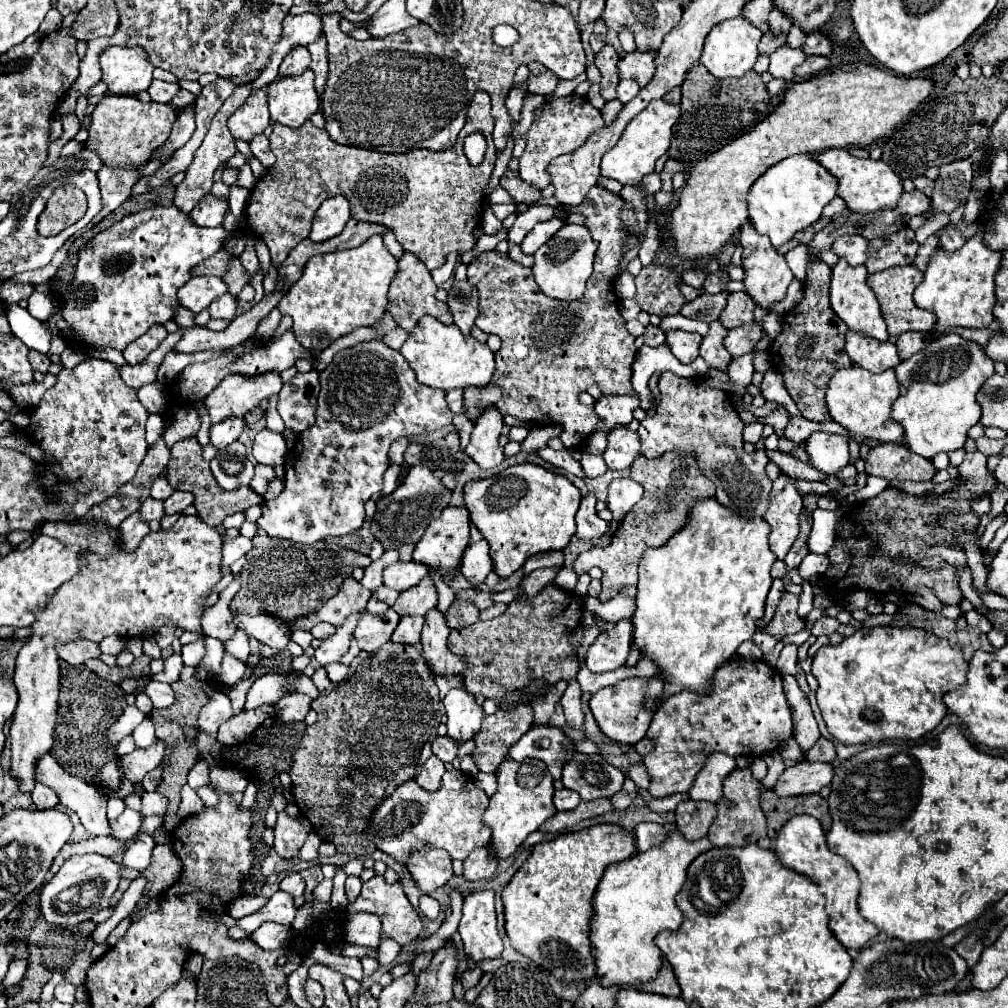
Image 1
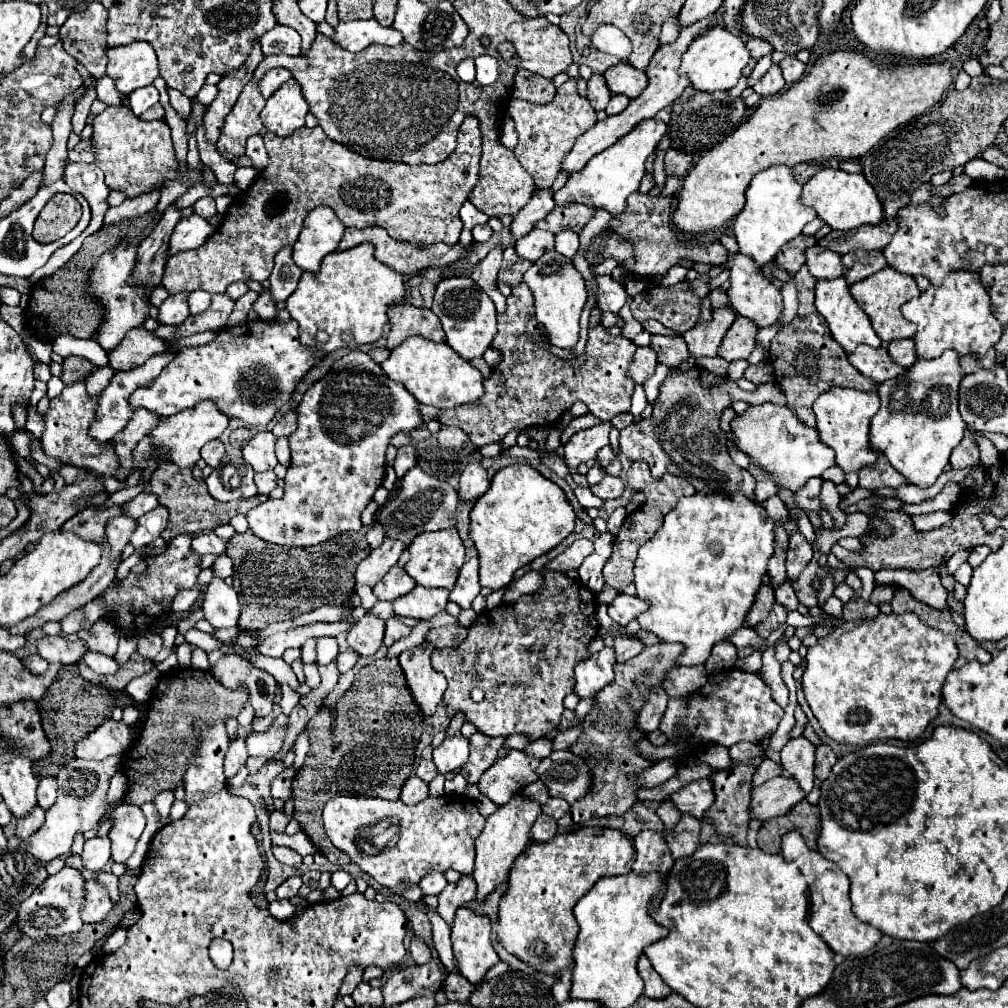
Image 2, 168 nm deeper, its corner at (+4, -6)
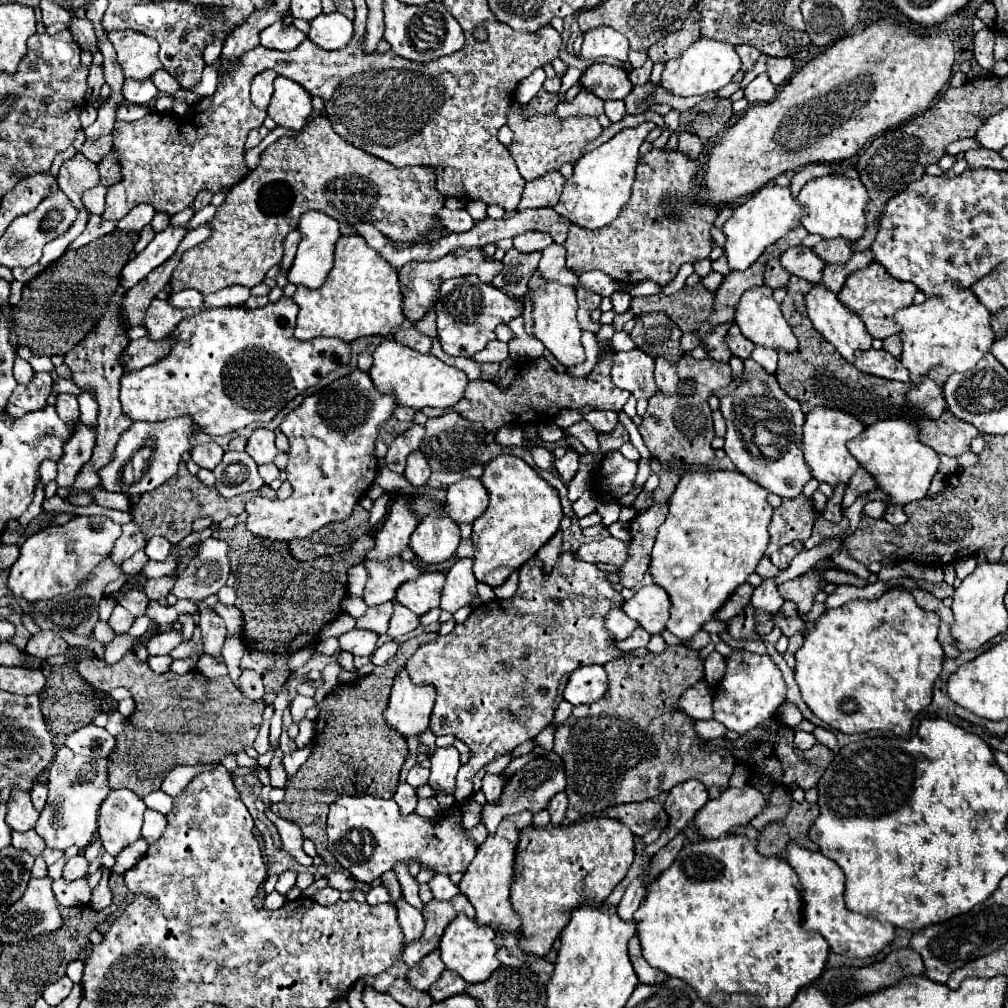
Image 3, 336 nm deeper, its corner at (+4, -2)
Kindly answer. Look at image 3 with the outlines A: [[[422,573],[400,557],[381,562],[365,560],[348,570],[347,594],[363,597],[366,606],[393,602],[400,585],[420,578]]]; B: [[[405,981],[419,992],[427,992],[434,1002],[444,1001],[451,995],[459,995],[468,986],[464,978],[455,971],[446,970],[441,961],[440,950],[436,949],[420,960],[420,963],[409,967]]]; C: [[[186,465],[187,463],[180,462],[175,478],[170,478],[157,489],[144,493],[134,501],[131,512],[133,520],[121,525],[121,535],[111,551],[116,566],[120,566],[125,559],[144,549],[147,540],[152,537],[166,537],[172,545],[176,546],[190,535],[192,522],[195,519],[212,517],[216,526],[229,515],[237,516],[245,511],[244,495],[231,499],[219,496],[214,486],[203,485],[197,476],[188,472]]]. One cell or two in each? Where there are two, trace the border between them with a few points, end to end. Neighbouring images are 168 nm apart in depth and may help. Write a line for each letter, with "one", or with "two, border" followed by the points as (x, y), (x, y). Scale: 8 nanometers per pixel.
A: two, border (363, 563), (367, 572), (363, 596)
B: two, border (445, 969), (435, 981), (427, 991)
C: two, border (133, 520), (144, 527), (144, 538), (146, 540)

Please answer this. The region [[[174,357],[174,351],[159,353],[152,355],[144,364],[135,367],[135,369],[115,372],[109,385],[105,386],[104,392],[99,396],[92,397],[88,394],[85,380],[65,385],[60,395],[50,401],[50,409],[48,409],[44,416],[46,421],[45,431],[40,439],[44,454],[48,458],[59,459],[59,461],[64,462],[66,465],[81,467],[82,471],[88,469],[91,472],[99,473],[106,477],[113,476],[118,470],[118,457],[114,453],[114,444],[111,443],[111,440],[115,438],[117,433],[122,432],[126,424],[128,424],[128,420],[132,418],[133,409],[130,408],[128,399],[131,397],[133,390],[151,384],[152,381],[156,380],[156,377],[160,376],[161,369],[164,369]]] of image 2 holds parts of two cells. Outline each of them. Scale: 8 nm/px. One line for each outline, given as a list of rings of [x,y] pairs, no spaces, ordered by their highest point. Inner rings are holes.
[[[163,352],[152,355],[146,362],[135,369],[129,371],[117,371],[112,376],[109,385],[105,386],[104,392],[99,395],[99,404],[95,412],[95,421],[89,428],[91,438],[95,438],[98,442],[111,442],[117,433],[122,432],[128,420],[132,418],[133,409],[130,408],[128,399],[131,397],[133,390],[139,389],[144,385],[151,384],[160,376],[161,369],[164,369],[175,357],[175,352]]]
[[[85,380],[65,385],[63,389],[58,397],[50,401],[50,409],[48,409],[48,412],[44,416],[46,421],[45,431],[40,439],[44,454],[46,454],[48,458],[59,459],[59,461],[64,462],[66,465],[81,467],[82,471],[88,469],[91,472],[99,473],[106,477],[113,476],[118,470],[118,457],[116,457],[116,453],[114,453],[114,444],[111,442],[95,441],[95,438],[91,438],[89,434],[89,428],[91,428],[92,422],[95,421],[95,412],[99,404],[99,396],[92,397],[88,394],[85,387]]]

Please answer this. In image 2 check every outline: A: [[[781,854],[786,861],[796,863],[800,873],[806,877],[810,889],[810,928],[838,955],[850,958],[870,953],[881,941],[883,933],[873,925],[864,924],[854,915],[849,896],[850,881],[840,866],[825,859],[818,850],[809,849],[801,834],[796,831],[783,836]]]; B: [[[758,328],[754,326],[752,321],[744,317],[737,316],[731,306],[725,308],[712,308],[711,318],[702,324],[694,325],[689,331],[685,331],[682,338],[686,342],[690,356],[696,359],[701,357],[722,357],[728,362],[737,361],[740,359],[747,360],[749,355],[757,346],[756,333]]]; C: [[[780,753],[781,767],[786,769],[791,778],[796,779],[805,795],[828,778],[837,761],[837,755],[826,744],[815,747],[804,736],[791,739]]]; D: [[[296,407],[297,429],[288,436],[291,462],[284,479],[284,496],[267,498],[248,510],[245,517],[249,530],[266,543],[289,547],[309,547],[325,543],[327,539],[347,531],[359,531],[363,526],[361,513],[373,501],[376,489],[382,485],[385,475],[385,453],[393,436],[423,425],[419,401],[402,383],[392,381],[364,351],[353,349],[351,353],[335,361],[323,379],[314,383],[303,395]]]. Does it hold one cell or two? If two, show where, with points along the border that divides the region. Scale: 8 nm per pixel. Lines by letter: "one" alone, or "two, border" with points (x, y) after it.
A: one
B: two, border (737, 316), (725, 332), (717, 350), (718, 354)
C: two, border (816, 747), (814, 749), (813, 762), (813, 777), (816, 783)
D: one

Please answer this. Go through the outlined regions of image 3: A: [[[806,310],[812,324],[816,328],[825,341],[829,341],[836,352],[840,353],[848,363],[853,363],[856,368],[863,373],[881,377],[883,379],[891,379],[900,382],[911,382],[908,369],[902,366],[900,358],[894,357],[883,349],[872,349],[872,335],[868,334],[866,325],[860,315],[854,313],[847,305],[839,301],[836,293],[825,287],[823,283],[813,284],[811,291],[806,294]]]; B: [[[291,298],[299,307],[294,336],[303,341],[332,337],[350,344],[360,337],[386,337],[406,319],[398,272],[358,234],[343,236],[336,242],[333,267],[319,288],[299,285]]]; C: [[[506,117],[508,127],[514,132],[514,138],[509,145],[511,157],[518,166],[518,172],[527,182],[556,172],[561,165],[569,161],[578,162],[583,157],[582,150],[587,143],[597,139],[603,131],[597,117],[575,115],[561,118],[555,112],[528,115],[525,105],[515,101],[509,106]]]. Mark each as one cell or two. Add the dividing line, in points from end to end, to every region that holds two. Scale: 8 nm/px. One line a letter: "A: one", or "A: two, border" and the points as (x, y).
A: two, border (871, 348), (858, 349), (854, 353), (853, 362)
B: one
C: one

